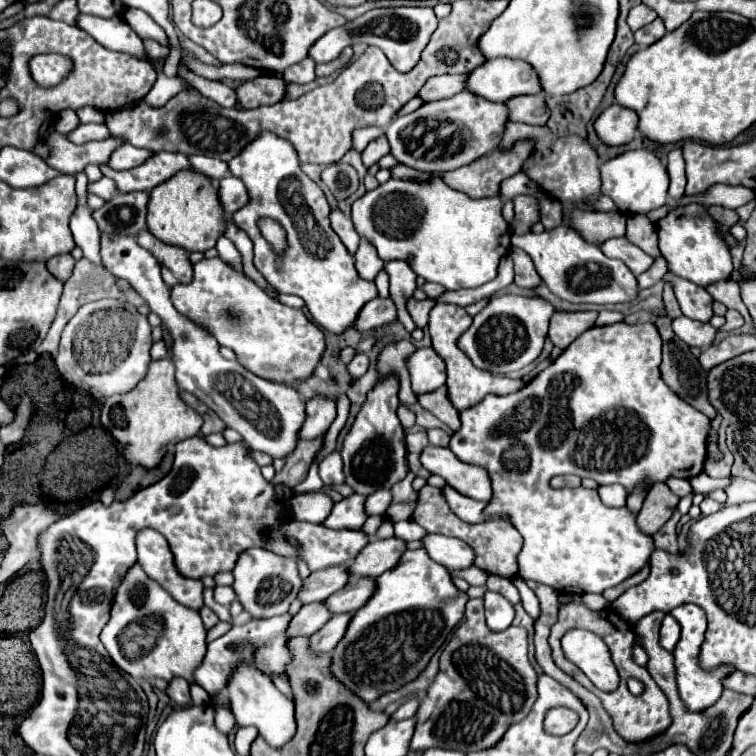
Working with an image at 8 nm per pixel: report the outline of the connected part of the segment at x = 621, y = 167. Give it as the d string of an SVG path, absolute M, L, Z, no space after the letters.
M649 150L625 152L601 164L599 170L601 170L601 192L609 196L623 214L645 214L649 210L661 208L667 202L669 188L667 170L661 166L659 158Z

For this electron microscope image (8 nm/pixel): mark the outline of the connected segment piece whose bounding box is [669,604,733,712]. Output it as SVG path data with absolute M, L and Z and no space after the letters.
M681 604L677 608L673 608L669 612L679 624L681 624L681 640L677 642L675 646L675 664L677 664L677 690L679 690L679 696L681 696L681 702L689 708L689 712L701 712L705 708L709 708L711 704L715 704L715 700L719 698L721 694L721 678L731 674L733 670L729 668L717 668L713 672L703 672L699 666L697 666L697 656L699 656L699 648L701 648L701 642L703 642L703 634L705 634L705 626L707 626L707 620L705 620L705 612L701 612L701 608L697 604Z

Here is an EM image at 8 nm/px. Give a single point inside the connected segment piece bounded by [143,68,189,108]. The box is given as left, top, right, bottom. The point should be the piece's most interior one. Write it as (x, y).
(165, 88)

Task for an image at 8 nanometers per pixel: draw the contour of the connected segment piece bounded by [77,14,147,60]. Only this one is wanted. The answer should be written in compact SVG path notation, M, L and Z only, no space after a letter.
M79 14L77 26L89 32L99 44L103 44L109 50L127 52L135 58L147 58L141 38L129 28L129 24L121 16L113 18L99 18L89 14Z

